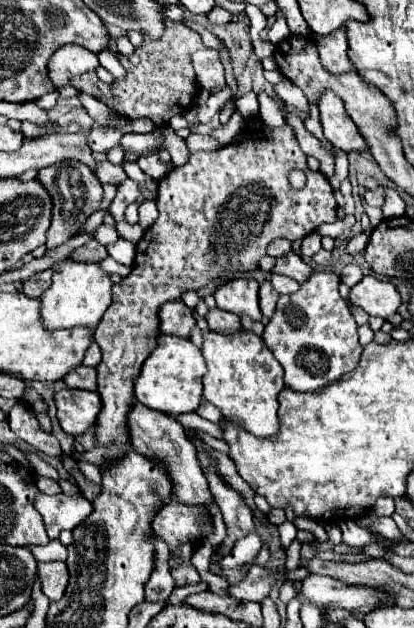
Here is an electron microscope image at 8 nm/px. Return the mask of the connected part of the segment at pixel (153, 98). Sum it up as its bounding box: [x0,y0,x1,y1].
[113,20,201,126]

